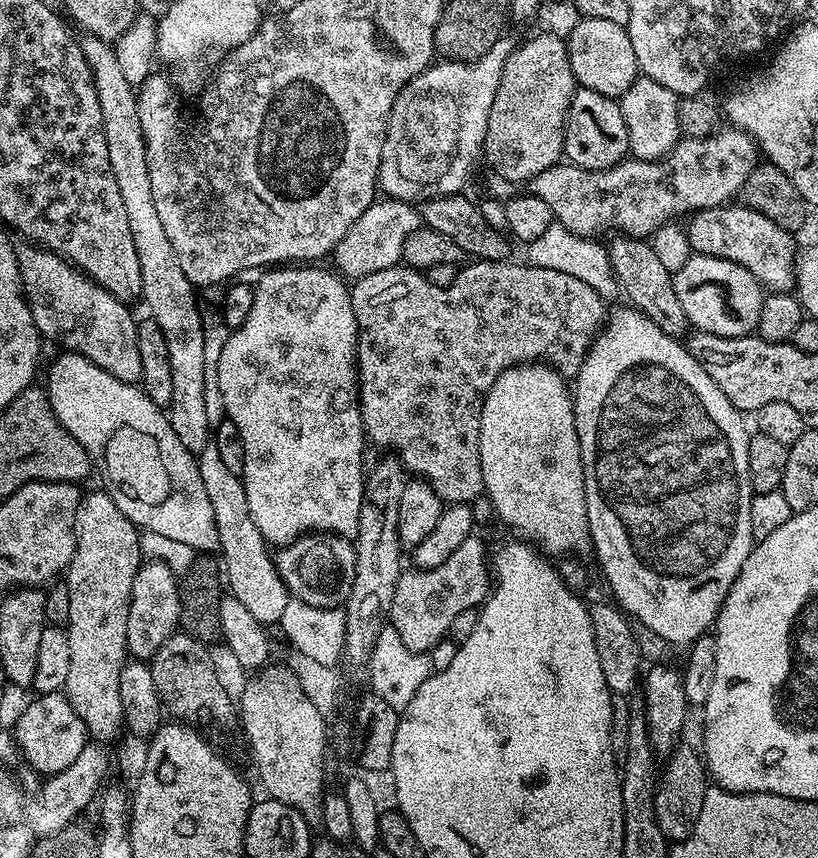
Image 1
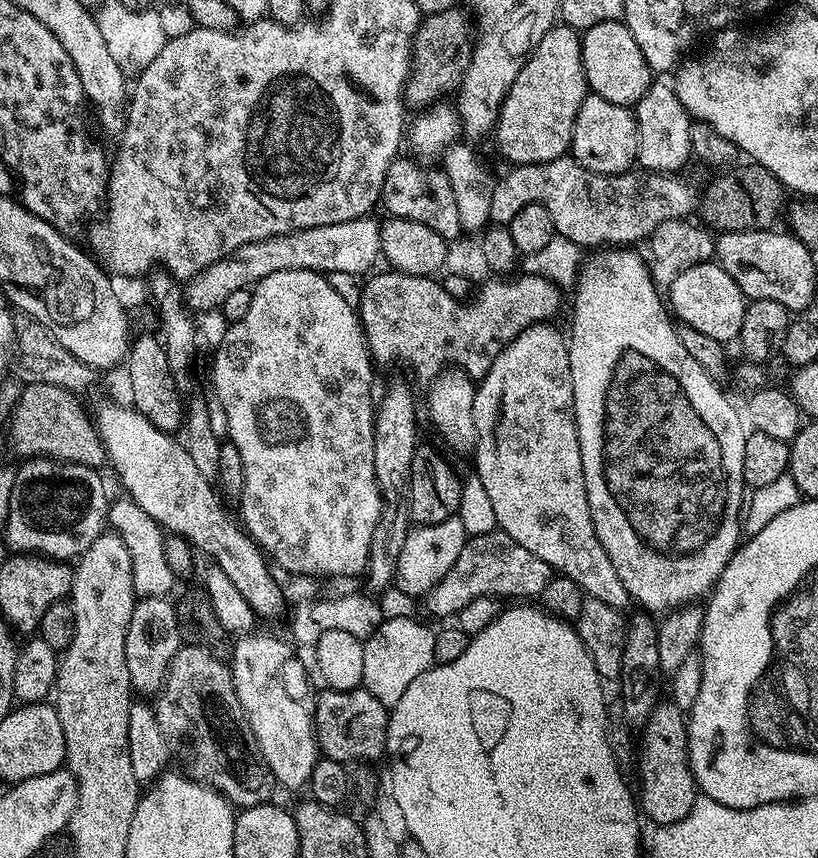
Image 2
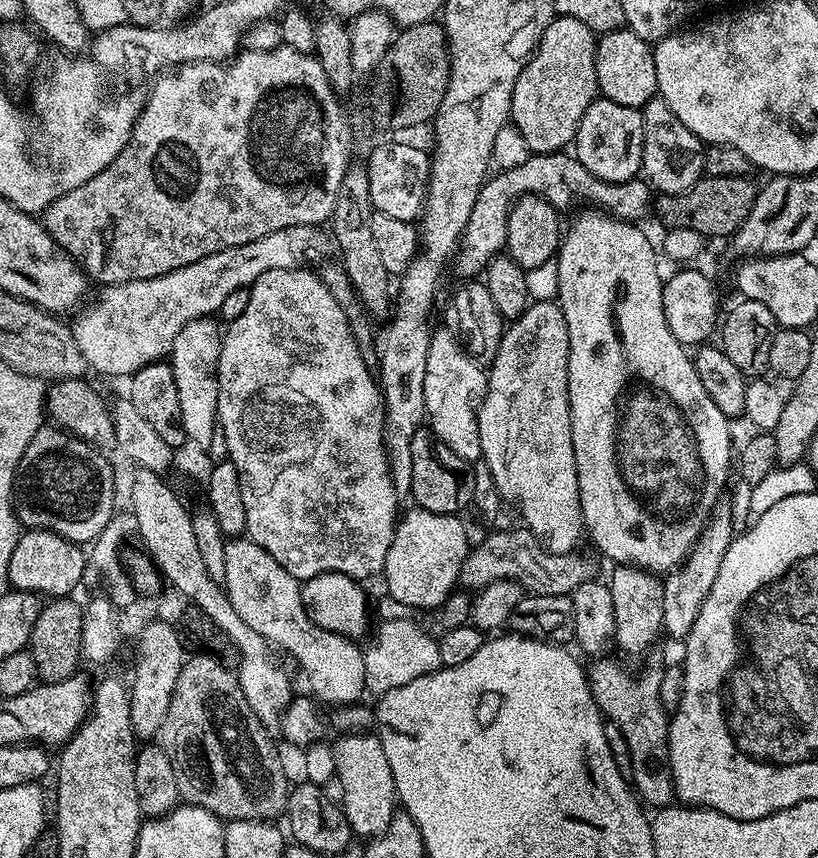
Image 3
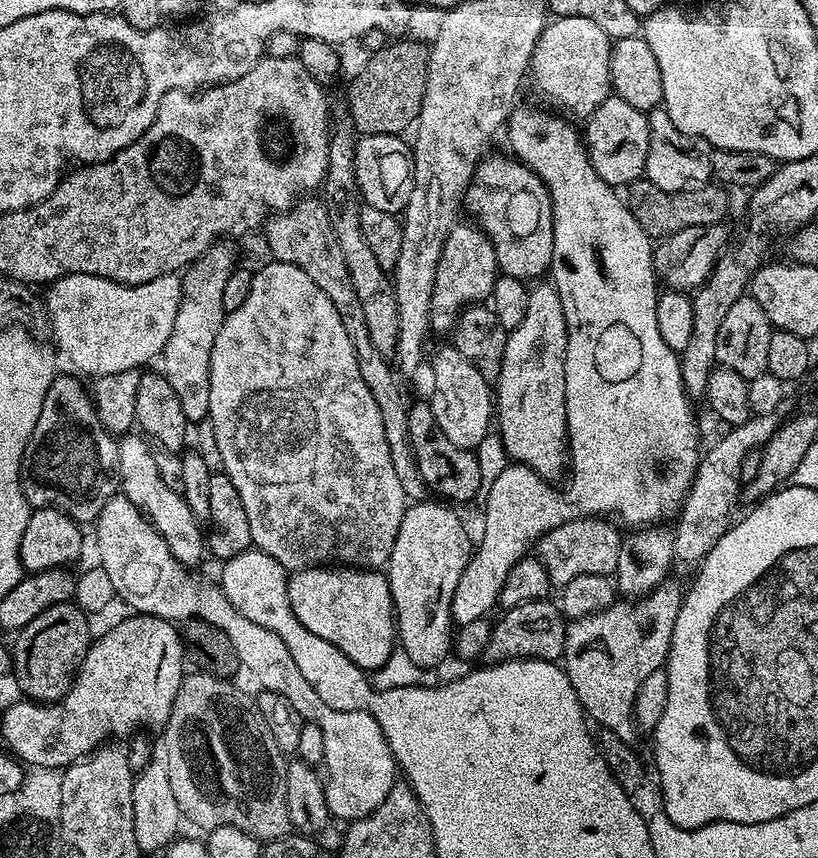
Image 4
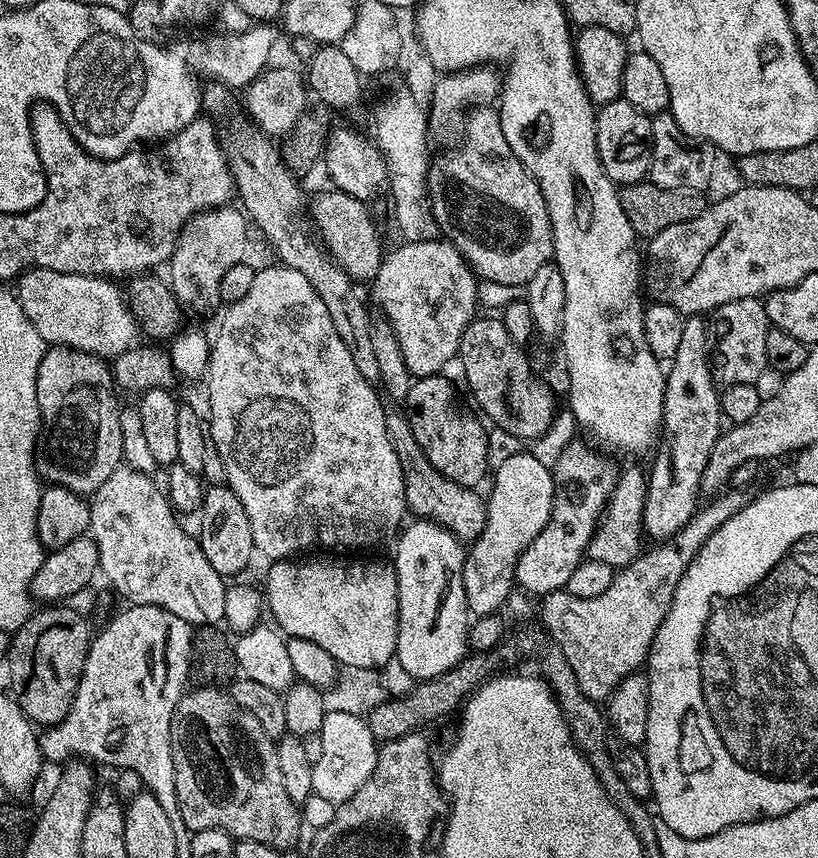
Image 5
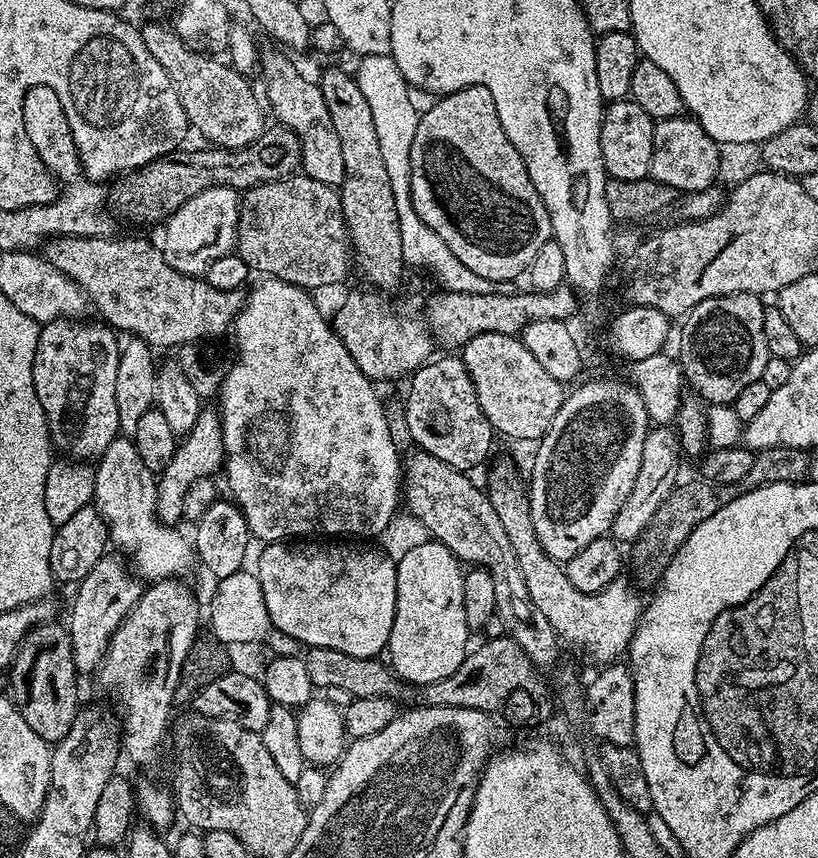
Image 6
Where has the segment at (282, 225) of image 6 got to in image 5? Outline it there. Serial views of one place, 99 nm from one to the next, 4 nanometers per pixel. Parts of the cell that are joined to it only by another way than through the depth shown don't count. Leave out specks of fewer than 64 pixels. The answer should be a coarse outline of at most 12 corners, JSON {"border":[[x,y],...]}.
{"border":[[327,190],[310,220],[353,282],[378,274],[386,248],[369,205]]}

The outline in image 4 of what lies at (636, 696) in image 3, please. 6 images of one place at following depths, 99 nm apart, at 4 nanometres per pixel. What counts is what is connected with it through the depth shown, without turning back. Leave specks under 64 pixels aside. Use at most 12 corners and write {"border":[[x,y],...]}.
{"border":[[682,588],[571,621],[564,673],[593,725],[635,745]]}

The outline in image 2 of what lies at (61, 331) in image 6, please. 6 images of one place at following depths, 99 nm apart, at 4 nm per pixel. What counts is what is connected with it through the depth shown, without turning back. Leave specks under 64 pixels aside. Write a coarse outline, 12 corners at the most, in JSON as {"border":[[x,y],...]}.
{"border":[[46,456],[12,477],[5,542],[75,561],[106,528],[101,473]]}

